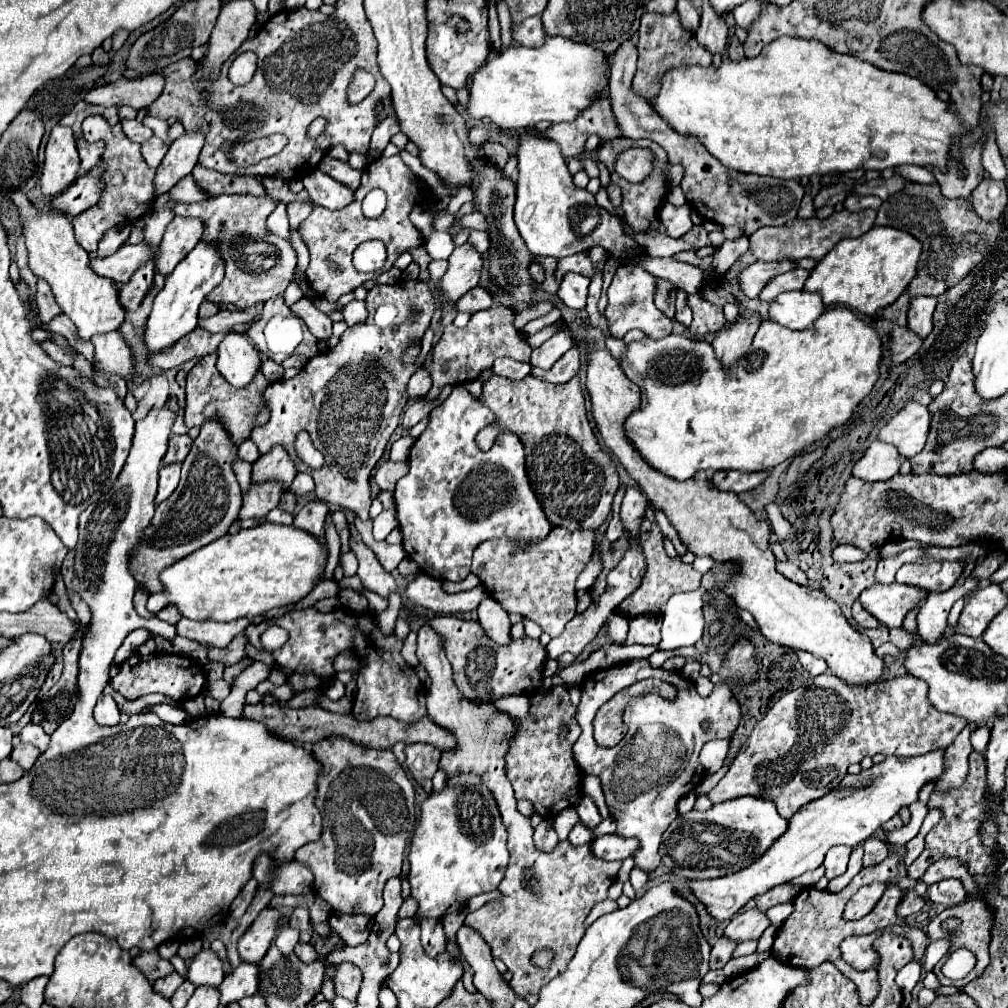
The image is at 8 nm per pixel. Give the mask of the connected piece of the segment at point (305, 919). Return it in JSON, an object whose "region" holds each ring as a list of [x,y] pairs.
{"region":[[[303,907],[293,909],[293,913],[291,913],[291,917],[289,917],[289,925],[291,925],[293,929],[297,929],[297,931],[309,931],[309,929],[313,929],[309,911],[303,909]]]}

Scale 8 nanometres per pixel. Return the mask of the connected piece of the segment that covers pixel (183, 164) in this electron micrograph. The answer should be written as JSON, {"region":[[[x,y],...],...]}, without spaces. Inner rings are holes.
{"region":[[[195,129],[195,131],[185,131],[179,139],[175,139],[169,145],[167,155],[157,167],[157,195],[167,193],[181,177],[193,171],[203,143],[205,143],[203,131]]]}

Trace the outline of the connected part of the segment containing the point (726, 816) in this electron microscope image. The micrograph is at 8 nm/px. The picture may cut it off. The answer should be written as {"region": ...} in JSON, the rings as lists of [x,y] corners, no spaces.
{"region":[[[737,797],[713,805],[709,811],[679,815],[663,833],[661,855],[665,867],[685,879],[717,879],[753,865],[787,831],[789,821],[763,797]]]}

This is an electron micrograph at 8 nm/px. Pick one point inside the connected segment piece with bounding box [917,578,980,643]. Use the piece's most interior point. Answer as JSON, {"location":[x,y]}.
{"location":[932,618]}

